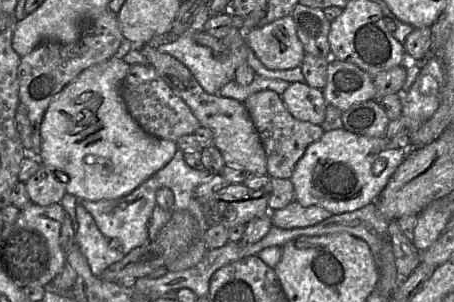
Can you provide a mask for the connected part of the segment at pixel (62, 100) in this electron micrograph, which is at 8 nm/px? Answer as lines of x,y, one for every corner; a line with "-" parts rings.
113,56
85,69
55,96
44,114
40,131
41,149
36,158
51,171
64,172
66,182
60,182
67,193
79,200
116,199
130,194
163,168
178,149
175,142
145,132
128,112
120,88
129,68
124,57

